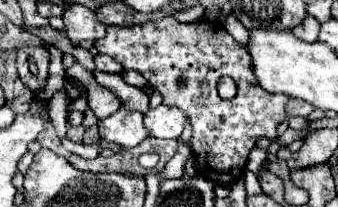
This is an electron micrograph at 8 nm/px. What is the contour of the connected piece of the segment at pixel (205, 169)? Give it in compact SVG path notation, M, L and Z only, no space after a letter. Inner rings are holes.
M164 17L136 27L108 27L106 37L96 41L96 49L110 55L124 69L142 73L148 85L162 95L164 105L178 107L190 117L194 167L198 175L216 185L236 183L246 169L248 155L256 147L258 137L274 141L278 137L276 127L286 119L284 105L288 97L270 95L256 83L248 49L236 43L220 23L204 19L180 23L174 17ZM222 75L236 81L236 99L220 99L216 83Z

